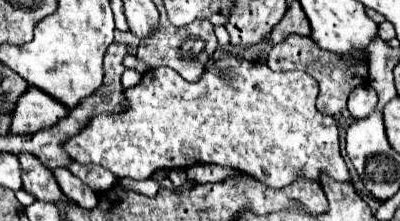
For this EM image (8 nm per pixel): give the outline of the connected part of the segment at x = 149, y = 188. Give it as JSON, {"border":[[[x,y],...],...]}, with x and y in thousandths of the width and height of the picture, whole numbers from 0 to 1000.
{"border":[[[303,810],[298,837],[308,837],[313,855],[323,864],[348,864],[368,891],[388,891],[393,882],[393,855],[398,837],[383,819],[383,810],[363,810],[363,819],[338,819],[338,810]]]}

